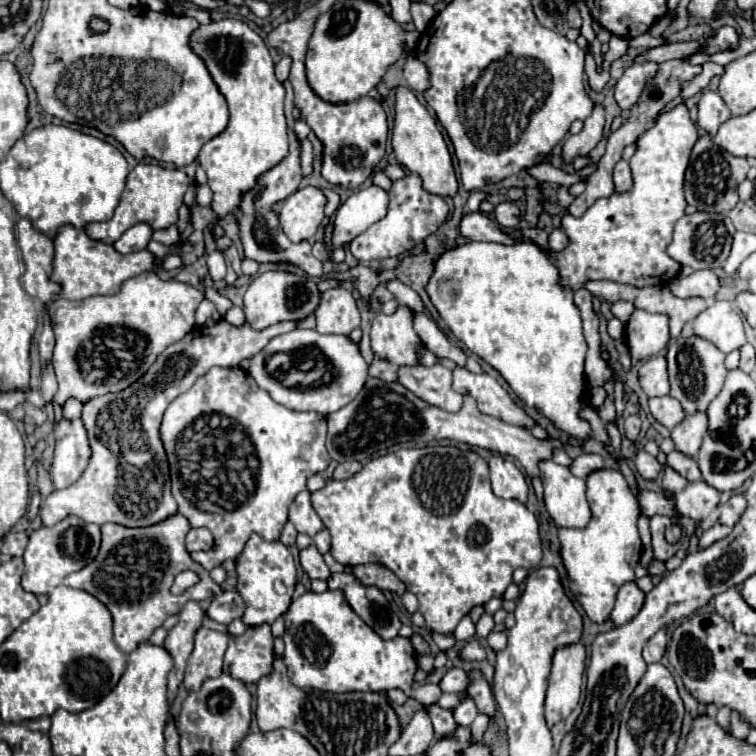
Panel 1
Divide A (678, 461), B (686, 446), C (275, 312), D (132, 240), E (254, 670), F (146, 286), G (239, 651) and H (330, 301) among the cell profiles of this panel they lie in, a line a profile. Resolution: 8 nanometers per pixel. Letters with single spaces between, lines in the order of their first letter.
A
B
C
D
E G
F
H

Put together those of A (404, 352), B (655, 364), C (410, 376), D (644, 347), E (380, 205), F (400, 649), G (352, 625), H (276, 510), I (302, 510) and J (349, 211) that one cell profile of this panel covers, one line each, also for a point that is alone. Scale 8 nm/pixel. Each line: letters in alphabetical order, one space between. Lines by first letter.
A
B
C
D
E J
F G
H
I

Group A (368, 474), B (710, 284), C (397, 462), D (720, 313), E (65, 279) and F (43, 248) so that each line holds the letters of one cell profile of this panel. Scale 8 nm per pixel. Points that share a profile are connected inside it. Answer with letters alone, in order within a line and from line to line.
A C
B
D
E
F

